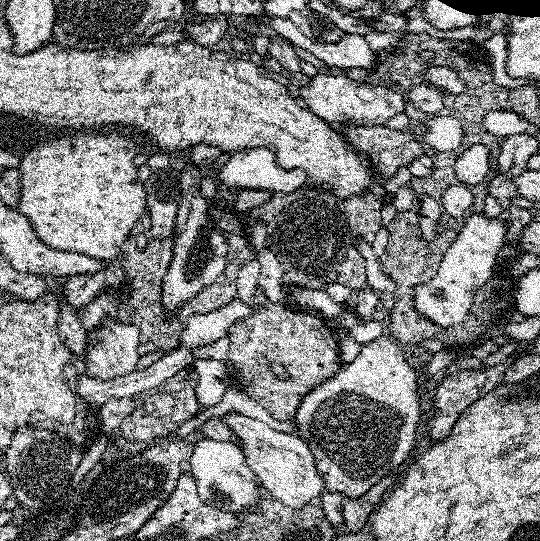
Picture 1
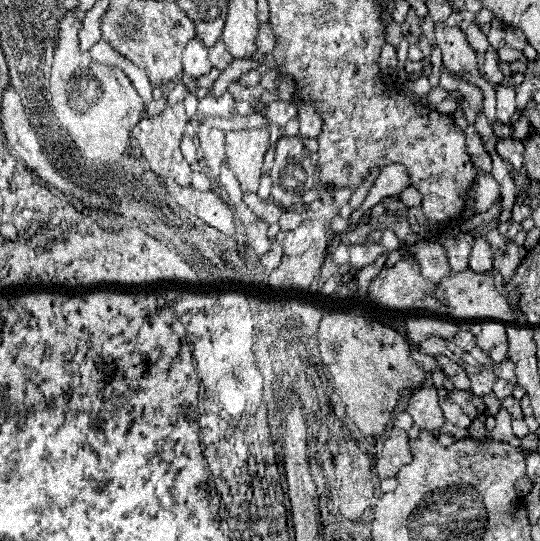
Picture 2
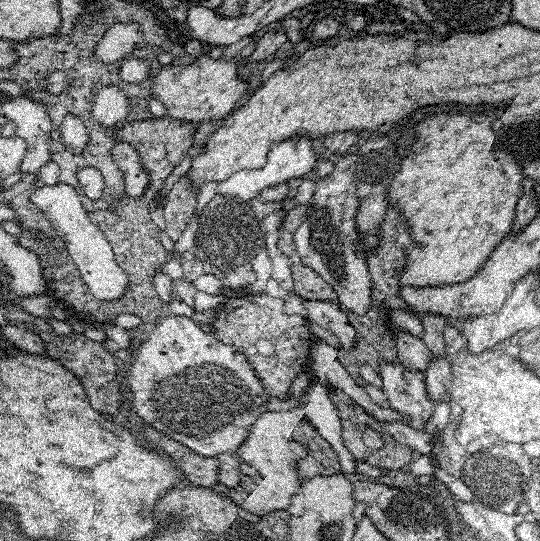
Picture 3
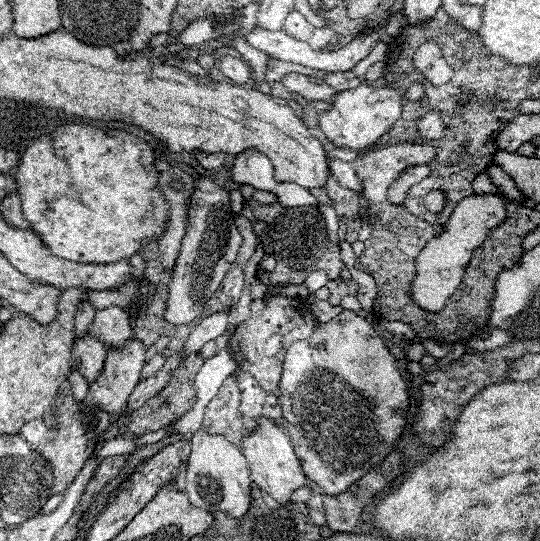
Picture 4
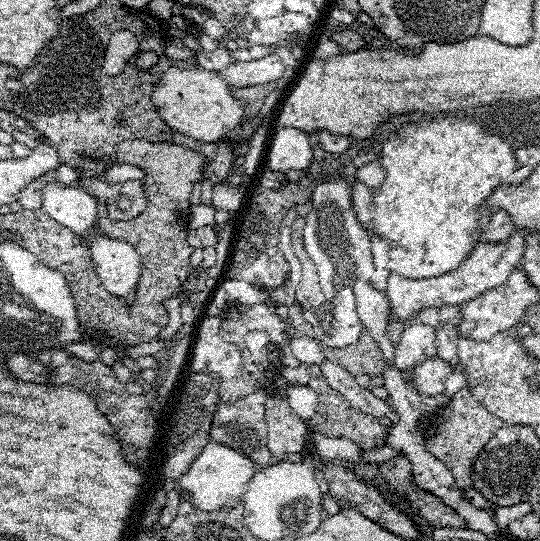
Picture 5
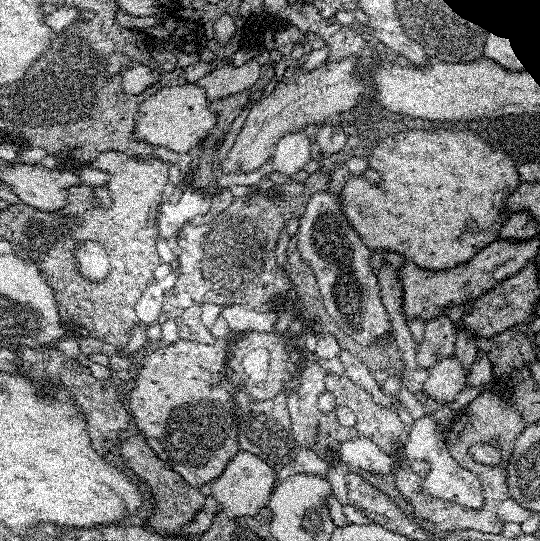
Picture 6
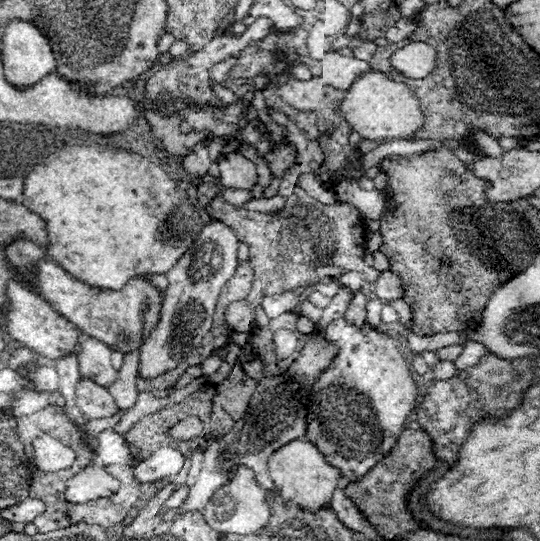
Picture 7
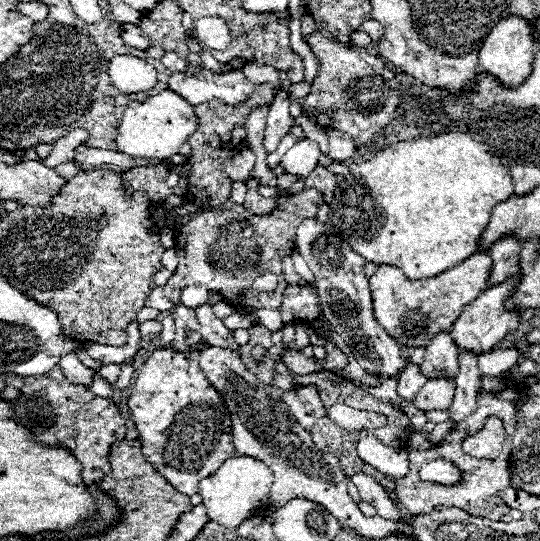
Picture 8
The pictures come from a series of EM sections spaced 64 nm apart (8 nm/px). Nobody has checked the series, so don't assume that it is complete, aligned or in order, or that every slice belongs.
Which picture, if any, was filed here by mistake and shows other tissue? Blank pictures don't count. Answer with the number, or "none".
2

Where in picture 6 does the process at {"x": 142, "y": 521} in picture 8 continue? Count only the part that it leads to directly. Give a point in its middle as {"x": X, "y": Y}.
{"x": 175, "y": 501}

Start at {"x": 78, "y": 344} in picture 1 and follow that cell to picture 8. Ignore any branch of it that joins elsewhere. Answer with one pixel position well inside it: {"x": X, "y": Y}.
{"x": 436, "y": 394}

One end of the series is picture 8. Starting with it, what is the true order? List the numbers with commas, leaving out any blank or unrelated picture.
8, 7, 6, 5, 4, 3, 1

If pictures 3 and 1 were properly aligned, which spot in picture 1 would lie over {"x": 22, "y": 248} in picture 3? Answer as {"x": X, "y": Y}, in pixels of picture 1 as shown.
{"x": 530, "y": 274}

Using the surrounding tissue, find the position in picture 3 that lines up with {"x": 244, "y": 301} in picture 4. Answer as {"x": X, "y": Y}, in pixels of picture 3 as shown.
{"x": 290, "y": 299}

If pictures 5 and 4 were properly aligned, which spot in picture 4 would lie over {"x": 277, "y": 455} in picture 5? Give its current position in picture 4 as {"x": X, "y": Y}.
{"x": 228, "y": 436}

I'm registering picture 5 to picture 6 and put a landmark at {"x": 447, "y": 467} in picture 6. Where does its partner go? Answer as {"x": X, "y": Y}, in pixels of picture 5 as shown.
{"x": 422, "y": 462}

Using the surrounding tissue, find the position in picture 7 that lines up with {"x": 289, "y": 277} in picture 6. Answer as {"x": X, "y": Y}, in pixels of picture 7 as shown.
{"x": 243, "y": 290}

